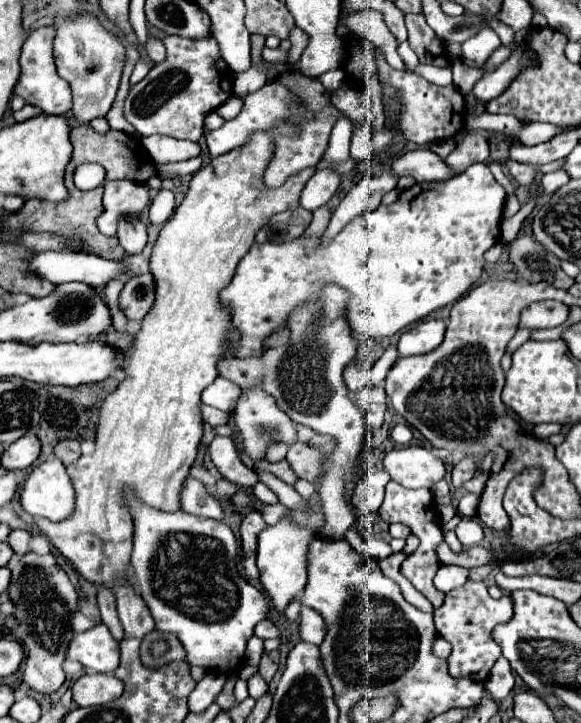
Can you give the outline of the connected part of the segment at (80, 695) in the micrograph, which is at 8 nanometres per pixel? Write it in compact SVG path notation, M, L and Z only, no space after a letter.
M84 674L72 686L72 700L78 706L100 706L122 696L124 684L114 674Z

